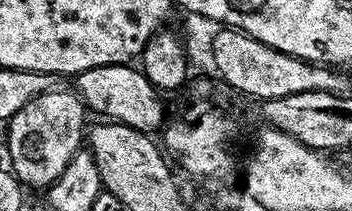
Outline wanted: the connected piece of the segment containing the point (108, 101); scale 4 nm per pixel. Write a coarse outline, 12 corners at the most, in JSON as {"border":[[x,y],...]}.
{"border":[[130,64],[73,77],[91,113],[154,134],[163,97]]}

